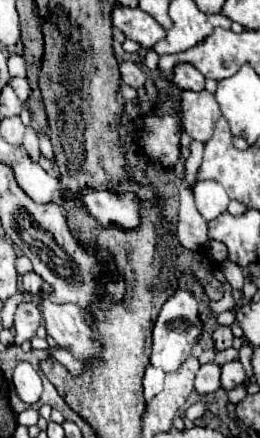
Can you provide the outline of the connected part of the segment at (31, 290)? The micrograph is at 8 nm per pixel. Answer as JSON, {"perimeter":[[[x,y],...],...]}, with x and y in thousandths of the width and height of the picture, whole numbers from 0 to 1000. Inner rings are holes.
{"perimeter":[[[108,621],[85,630],[85,662],[108,671],[154,671],[162,635],[138,621]]]}

